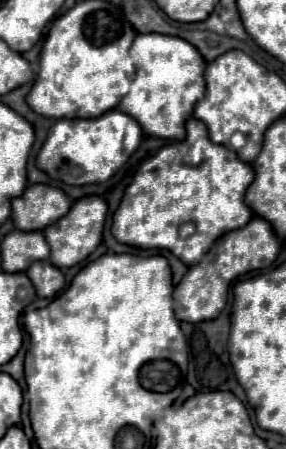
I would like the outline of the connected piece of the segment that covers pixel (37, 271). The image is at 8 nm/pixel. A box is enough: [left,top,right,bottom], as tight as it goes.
[25,261,65,299]

